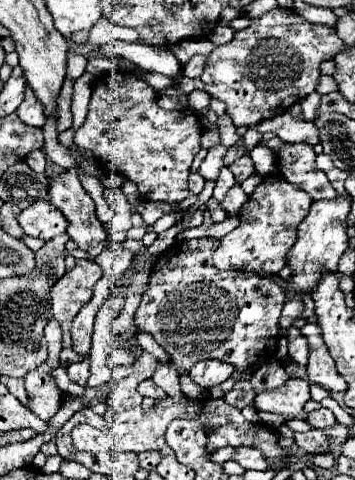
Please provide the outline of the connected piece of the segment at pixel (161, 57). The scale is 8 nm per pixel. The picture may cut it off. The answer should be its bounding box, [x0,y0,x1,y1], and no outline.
[101,42,181,78]

